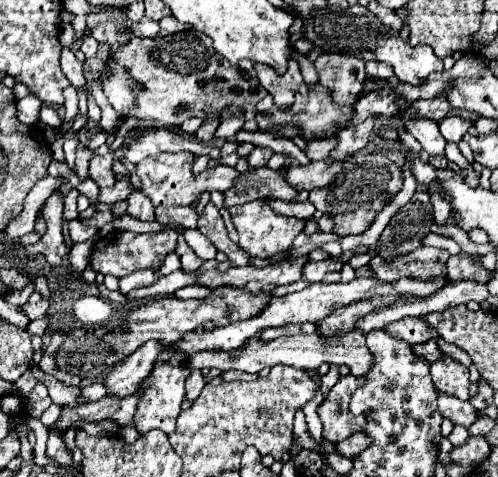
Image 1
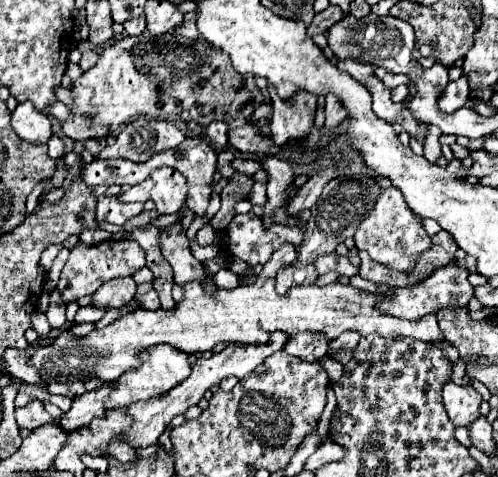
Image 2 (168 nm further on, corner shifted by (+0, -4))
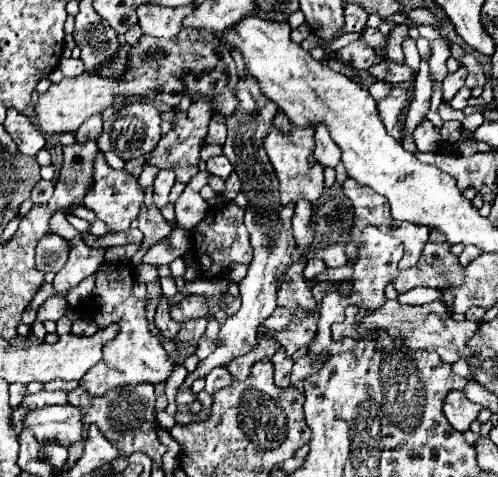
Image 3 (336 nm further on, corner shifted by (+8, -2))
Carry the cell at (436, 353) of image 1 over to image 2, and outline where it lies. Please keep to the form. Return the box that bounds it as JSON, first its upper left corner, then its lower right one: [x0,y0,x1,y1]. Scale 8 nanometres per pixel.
[450,360,470,384]

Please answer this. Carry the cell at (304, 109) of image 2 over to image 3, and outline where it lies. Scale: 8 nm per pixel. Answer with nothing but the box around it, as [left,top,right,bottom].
[264,124,324,204]

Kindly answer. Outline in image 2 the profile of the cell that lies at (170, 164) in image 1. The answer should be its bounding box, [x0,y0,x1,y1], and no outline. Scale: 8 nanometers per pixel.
[150,168,188,214]

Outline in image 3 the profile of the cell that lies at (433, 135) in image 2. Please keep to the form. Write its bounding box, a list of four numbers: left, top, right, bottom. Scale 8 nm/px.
[430,38,450,80]

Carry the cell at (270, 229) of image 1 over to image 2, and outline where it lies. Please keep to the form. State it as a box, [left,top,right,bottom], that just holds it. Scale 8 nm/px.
[226,212,304,266]

